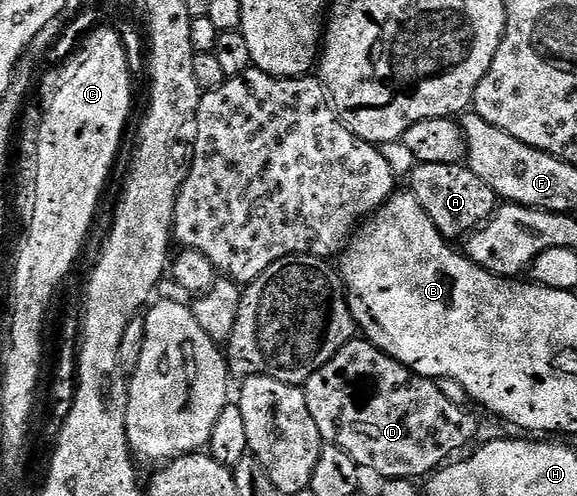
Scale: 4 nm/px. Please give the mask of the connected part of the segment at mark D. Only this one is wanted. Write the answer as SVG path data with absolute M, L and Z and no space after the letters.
M352 339L345 347L341 347L341 351L337 351L337 355L333 355L333 359L325 363L325 367L321 367L306 381L302 386L302 391L305 395L305 403L309 407L309 415L313 415L313 423L317 423L317 431L324 442L341 447L341 451L348 453L359 464L360 470L372 469L373 472L380 473L383 479L420 479L419 477L426 478L434 474L440 466L452 460L455 454L451 453L465 448L474 439L475 432L479 429L479 421L467 410L469 408L458 405L448 396L443 395L432 378L417 376L405 368L400 361L395 361L389 355L385 355L366 339Z

